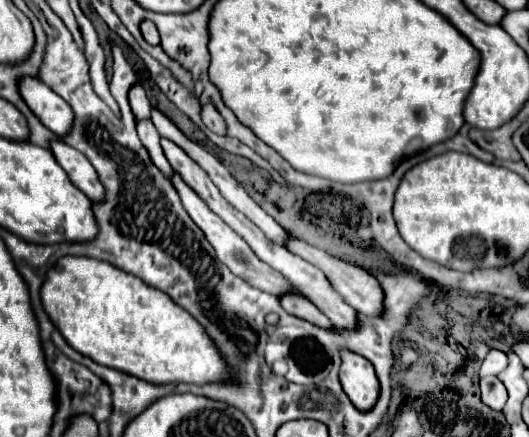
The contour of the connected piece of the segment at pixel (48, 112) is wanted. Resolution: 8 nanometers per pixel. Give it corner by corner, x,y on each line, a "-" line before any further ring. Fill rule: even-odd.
25,76
25,80
21,80
19,84
19,92
21,98
25,98
27,106
33,108
41,124
45,124
53,134
61,136
69,132
73,122
73,110
49,86
45,86
39,78

